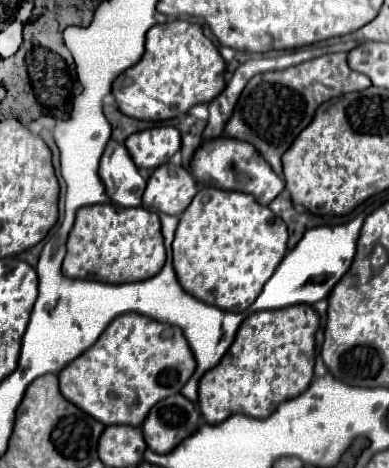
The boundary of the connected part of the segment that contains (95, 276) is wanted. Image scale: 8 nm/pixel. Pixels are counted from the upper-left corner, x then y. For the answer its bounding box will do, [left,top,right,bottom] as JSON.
[62,204,166,284]

